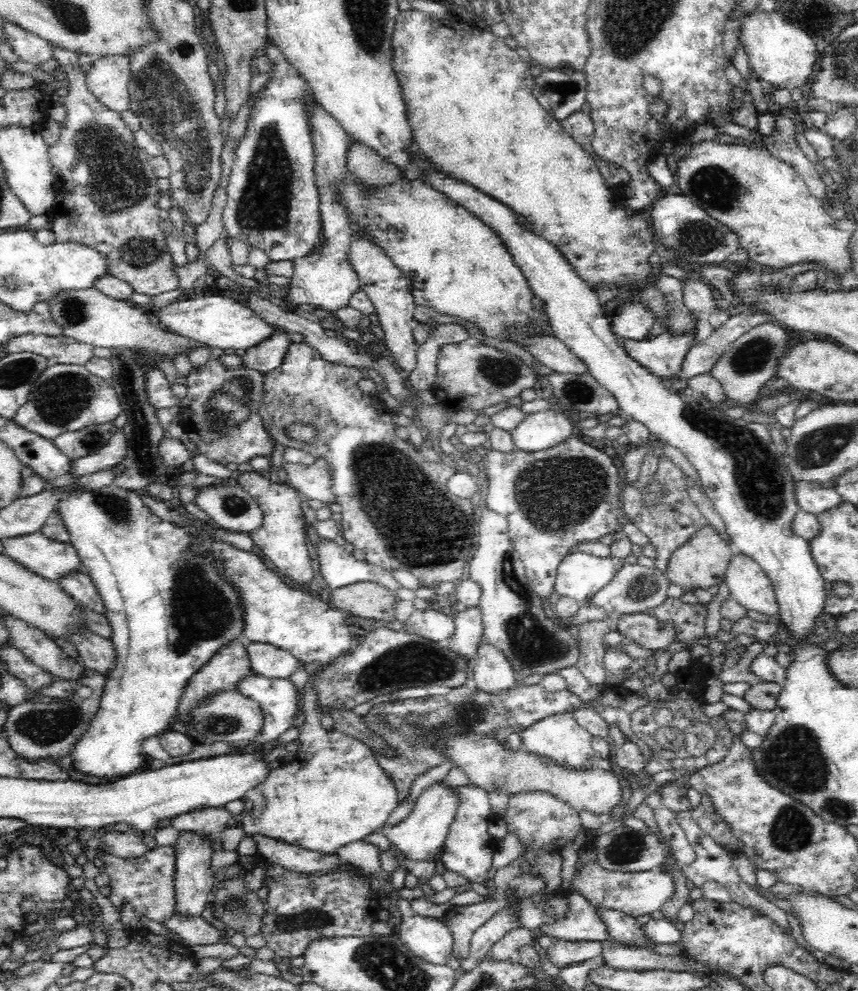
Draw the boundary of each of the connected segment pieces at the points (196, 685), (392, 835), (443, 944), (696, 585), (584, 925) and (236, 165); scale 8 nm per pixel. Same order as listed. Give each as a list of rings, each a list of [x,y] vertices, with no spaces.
[[[242,638],[224,641],[214,654],[195,672],[186,685],[178,706],[179,720],[185,721],[185,712],[202,696],[218,690],[234,689],[235,682],[251,668],[248,646]]]
[[[436,782],[420,795],[411,814],[404,818],[400,824],[394,826],[384,824],[382,826],[380,832],[390,840],[391,846],[406,860],[410,860],[410,862],[437,862],[457,803],[455,796],[451,794],[452,789]]]
[[[401,897],[397,907],[402,915],[402,924],[396,934],[400,943],[418,959],[445,966],[453,956],[453,937],[444,922],[418,916],[411,908],[411,902]]]
[[[710,525],[704,526],[690,542],[678,548],[668,558],[666,570],[663,575],[669,580],[669,584],[676,586],[683,593],[696,592],[696,590],[708,590],[712,586],[725,582],[725,574],[730,567],[735,551],[728,545]]]
[[[573,891],[570,896],[571,900],[571,912],[566,919],[543,923],[538,932],[540,937],[550,938],[552,941],[565,941],[565,942],[583,942],[583,941],[595,941],[604,943],[608,940],[609,935],[606,931],[606,927],[598,921],[598,916],[594,915],[594,908],[582,892]]]
[[[269,41],[265,50],[266,53],[270,53],[275,66],[270,72],[268,86],[261,92],[260,100],[253,106],[244,135],[236,145],[232,156],[231,169],[225,186],[222,225],[226,236],[243,240],[252,248],[262,250],[268,256],[269,262],[288,260],[294,263],[294,260],[302,260],[316,254],[326,242],[319,192],[314,185],[314,147],[310,140],[303,106],[303,96],[307,95],[309,86]]]

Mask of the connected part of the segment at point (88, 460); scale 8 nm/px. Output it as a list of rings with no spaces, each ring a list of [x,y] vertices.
[[[116,429],[112,434],[106,446],[97,454],[82,459],[75,460],[74,469],[79,476],[84,476],[103,468],[116,467],[120,462],[126,459],[129,452],[129,438],[123,429]]]

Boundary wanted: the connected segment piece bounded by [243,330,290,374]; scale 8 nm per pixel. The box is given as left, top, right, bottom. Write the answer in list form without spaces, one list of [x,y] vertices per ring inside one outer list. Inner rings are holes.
[[[278,330],[278,336],[274,336],[272,340],[243,352],[244,357],[246,357],[244,365],[248,368],[262,371],[265,374],[276,370],[284,364],[289,346],[290,343],[286,338],[286,334]]]

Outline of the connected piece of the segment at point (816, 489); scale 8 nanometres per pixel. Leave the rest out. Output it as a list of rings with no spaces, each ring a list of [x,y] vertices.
[[[816,480],[794,481],[794,501],[798,510],[815,515],[842,502],[842,498],[831,487],[823,487]]]

